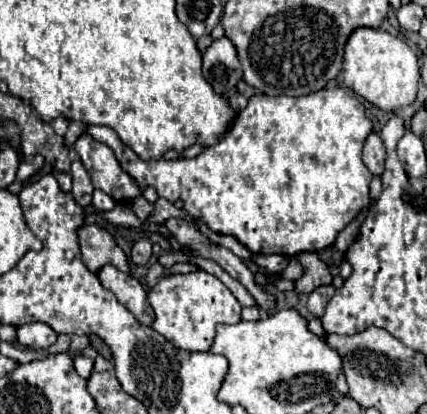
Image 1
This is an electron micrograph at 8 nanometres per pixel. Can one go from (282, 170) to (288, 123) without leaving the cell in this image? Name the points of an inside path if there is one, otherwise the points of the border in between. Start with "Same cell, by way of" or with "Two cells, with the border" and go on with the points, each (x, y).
Same cell, by way of (284, 147)

